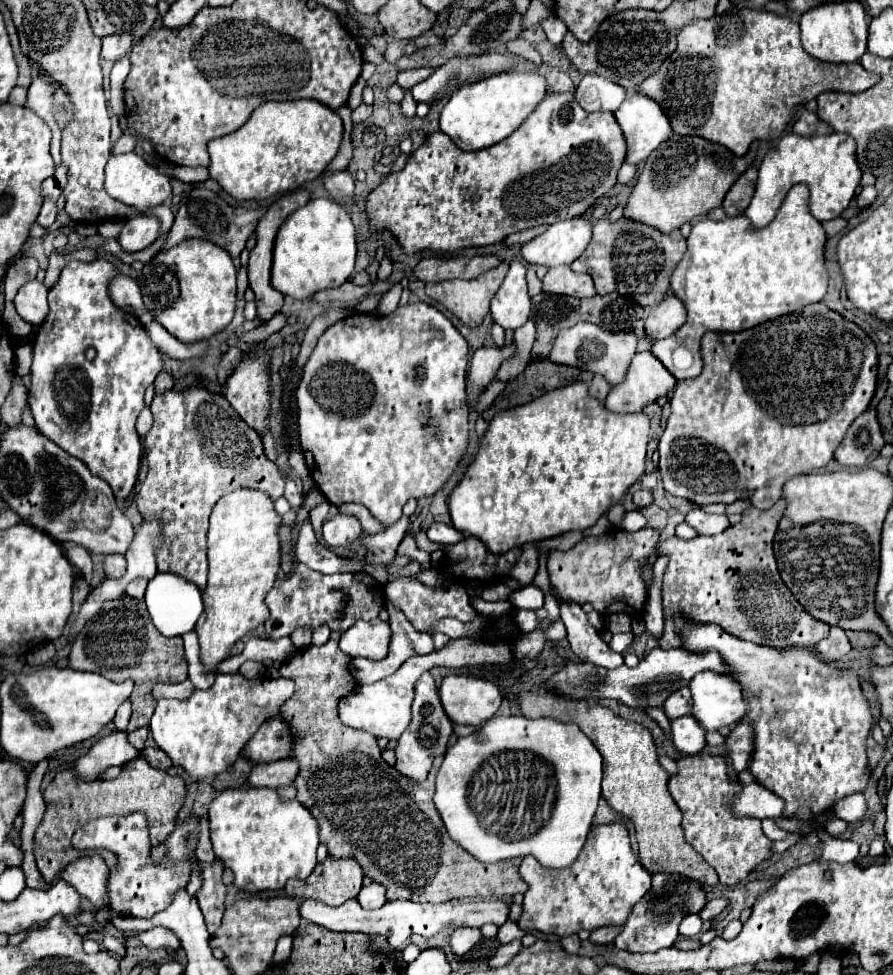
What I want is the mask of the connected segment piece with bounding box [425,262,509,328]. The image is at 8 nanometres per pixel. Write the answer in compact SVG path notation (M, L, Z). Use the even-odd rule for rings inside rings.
M501 262L497 268L491 268L487 274L481 274L473 280L427 282L425 292L455 316L459 316L469 328L475 328L487 316L489 302L507 276L507 270L509 264Z

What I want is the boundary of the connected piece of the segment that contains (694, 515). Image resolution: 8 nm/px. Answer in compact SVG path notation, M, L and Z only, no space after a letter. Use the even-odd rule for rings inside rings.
M693 508L689 511L685 515L685 522L705 536L713 536L729 528L729 520L725 514L709 514L703 508Z

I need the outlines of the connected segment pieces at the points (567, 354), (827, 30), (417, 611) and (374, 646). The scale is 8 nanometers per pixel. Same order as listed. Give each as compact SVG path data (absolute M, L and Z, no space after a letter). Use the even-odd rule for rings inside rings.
M577 322L575 326L559 332L559 336L553 342L549 360L555 364L575 366L575 368L599 374L599 376L607 378L607 382L613 386L623 380L629 360L635 354L635 346L637 346L637 338L633 332L607 332L595 324Z
M859 2L825 4L801 16L801 44L807 54L823 62L857 62L867 52L869 22L871 16L865 14Z
M397 578L385 584L385 598L397 610L401 610L419 632L429 632L429 626L441 618L457 618L461 622L471 622L477 616L475 608L469 604L469 594L461 584L451 584L449 588L433 590L423 586L415 578Z
M379 618L371 622L359 620L349 630L341 632L339 648L351 658L363 656L369 660L383 660L389 650L389 640L391 628L387 622Z

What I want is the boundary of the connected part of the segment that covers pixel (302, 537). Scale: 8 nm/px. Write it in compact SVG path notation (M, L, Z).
M307 522L301 524L299 530L299 540L295 544L295 558L309 566L311 570L317 570L321 574L335 574L335 572L363 572L363 562L347 562L345 558L337 556L331 552L327 546L321 546L319 540L315 538L315 532Z

